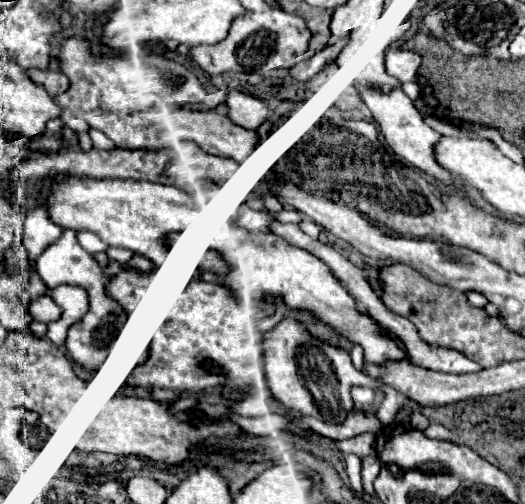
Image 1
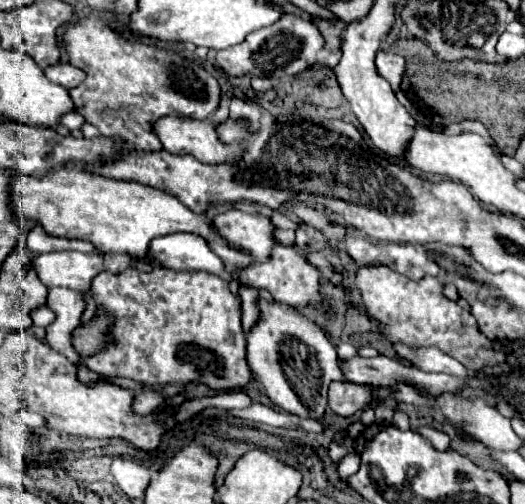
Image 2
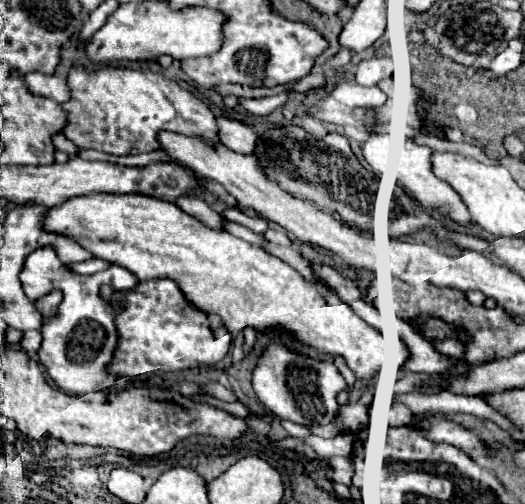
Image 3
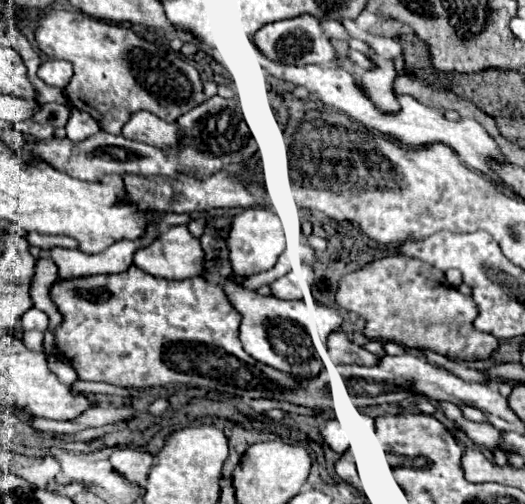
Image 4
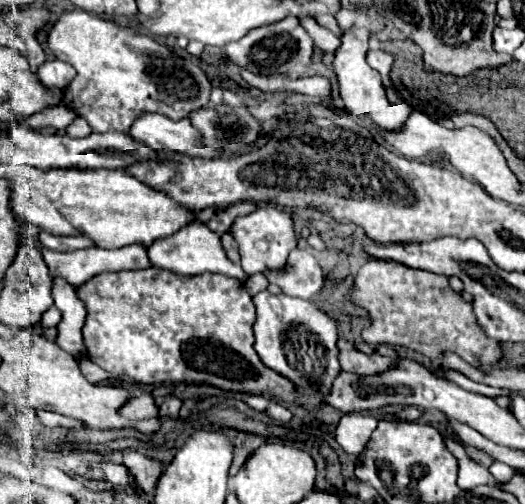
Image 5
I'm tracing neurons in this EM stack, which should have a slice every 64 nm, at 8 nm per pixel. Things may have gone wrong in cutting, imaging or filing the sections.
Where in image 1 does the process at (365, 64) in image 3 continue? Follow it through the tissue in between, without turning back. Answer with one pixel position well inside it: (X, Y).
(403, 64)

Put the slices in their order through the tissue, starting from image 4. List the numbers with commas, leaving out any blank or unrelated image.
4, 5, 2, 1, 3

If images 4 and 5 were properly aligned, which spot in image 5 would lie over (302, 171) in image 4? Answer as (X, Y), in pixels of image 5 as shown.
(301, 174)

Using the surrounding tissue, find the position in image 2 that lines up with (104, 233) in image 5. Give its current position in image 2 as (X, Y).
(96, 234)

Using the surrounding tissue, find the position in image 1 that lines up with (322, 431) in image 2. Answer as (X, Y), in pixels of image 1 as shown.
(343, 432)

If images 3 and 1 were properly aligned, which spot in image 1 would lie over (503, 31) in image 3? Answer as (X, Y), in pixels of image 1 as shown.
(514, 22)

